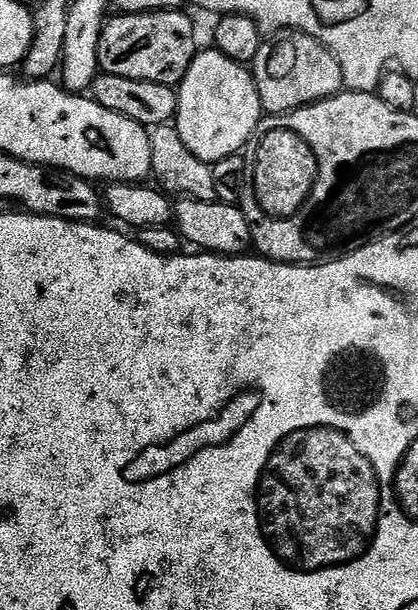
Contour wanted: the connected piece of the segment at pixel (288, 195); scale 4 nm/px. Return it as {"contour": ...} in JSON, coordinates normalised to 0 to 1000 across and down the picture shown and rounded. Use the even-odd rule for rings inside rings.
{"contour":[[[656,213],[620,228],[605,256],[598,295],[615,331],[636,354],[670,357],[708,352],[718,338],[732,334],[761,290],[761,267],[746,243],[703,215]]]}

